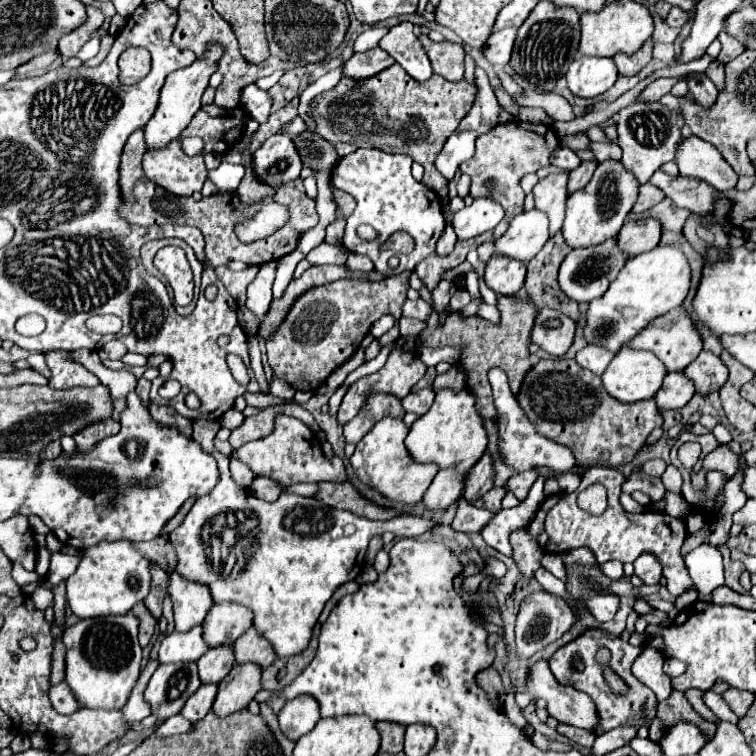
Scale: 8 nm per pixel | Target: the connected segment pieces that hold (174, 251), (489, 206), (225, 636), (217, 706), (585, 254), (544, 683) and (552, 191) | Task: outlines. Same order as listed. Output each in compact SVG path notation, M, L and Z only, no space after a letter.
M173 246L163 247L154 257L154 265L172 285L176 303L188 305L192 301L194 281L192 281L192 269L190 269L190 263L188 263L184 251Z
M478 197L472 205L466 205L458 213L454 213L452 227L460 241L482 235L484 231L494 229L504 219L504 209L490 197Z
M220 603L208 611L204 619L204 639L210 647L236 641L248 627L252 627L252 611L238 603Z
M256 663L234 665L232 671L218 685L218 695L212 711L218 717L226 717L234 711L248 707L252 697L262 689L260 677L262 669Z
M616 237L594 245L594 247L586 247L586 249L572 249L566 259L560 265L560 275L558 275L558 283L560 289L574 301L582 303L582 301L592 301L598 299L606 293L608 285L616 279L616 275L620 273L620 269L626 265L628 255L618 247Z
M538 661L532 671L530 671L530 679L528 679L528 691L522 693L522 695L516 695L516 703L520 709L526 709L526 705L534 699L546 699L548 701L548 713L558 721L558 723L564 723L564 725L570 725L570 727L578 727L578 729L586 729L586 731L594 731L598 725L600 725L600 717L598 717L598 711L596 711L596 705L594 701L570 687L570 685L560 685L556 681L556 677L552 675L550 667L546 661Z
M552 173L540 179L534 187L536 207L544 209L550 219L550 235L556 235L564 221L564 209L568 199L568 173Z

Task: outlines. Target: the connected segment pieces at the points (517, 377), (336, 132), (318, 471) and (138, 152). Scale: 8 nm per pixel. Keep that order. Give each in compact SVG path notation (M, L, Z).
M520 291L512 297L498 295L496 307L500 311L500 323L490 323L490 321L478 319L474 315L468 319L462 319L458 313L450 313L450 317L446 319L446 325L440 327L440 325L436 325L436 313L432 313L426 319L426 329L420 335L420 343L426 347L446 347L446 345L462 345L464 347L460 365L464 367L464 371L468 375L468 389L472 393L476 393L476 401L478 401L482 415L486 415L488 419L494 419L494 421L496 421L496 407L492 401L492 389L490 389L486 373L492 367L500 367L508 375L512 393L518 395L526 373L532 369L528 347L532 343L530 331L534 327L534 319L538 313L538 309L534 307L534 303L530 301L530 297L524 291Z
M392 65L372 77L372 81L340 81L334 89L320 93L312 101L318 133L330 143L350 143L356 147L372 147L386 153L406 153L424 167L422 183L432 191L440 191L448 182L438 175L434 161L442 151L446 139L458 129L460 121L474 103L476 87L468 81L450 83L440 75L418 83Z
M276 417L276 429L272 435L246 443L238 451L234 451L232 457L246 463L254 471L254 475L270 477L286 487L294 483L320 483L320 481L344 483L348 481L344 461L338 455L334 455L332 459L324 457L316 433L312 433L302 421L292 419L292 417Z
M140 127L128 137L126 147L122 151L122 163L120 163L120 189L122 189L122 197L124 197L122 217L126 217L128 221L132 221L136 225L174 223L174 225L198 227L206 239L207 260L214 267L228 265L230 261L242 261L248 265L262 265L262 263L280 259L280 257L292 253L298 245L300 235L318 223L318 213L314 209L314 203L306 197L306 193L298 191L292 185L282 185L282 187L276 187L276 195L271 200L280 201L280 203L290 207L290 223L286 223L286 227L282 227L282 231L278 230L270 237L249 244L240 243L236 233L234 233L234 225L240 219L246 219L246 215L252 217L254 213L257 213L261 202L246 205L246 203L242 203L242 199L236 191L214 193L210 197L202 197L202 201L194 201L192 197L176 197L176 195L168 193L166 189L162 189L160 185L152 183L148 177L144 177L144 171L142 171L144 153L146 153L144 127Z

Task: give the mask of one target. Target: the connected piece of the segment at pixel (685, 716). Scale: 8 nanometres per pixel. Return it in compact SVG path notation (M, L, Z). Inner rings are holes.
M672 691L672 695L668 697L668 701L658 703L656 717L662 719L662 721L666 723L666 727L672 727L672 725L678 723L678 721L696 723L696 725L706 733L708 739L712 739L714 733L716 733L716 723L708 723L708 721L704 721L704 719L692 709L692 705L688 703L688 699L686 699L684 693L676 693L676 691Z

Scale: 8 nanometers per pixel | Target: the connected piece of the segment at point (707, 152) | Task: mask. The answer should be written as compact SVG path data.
M694 135L680 143L676 165L680 169L680 175L702 179L718 191L728 191L736 187L738 181L738 175L724 161L724 157L720 157L720 151Z

